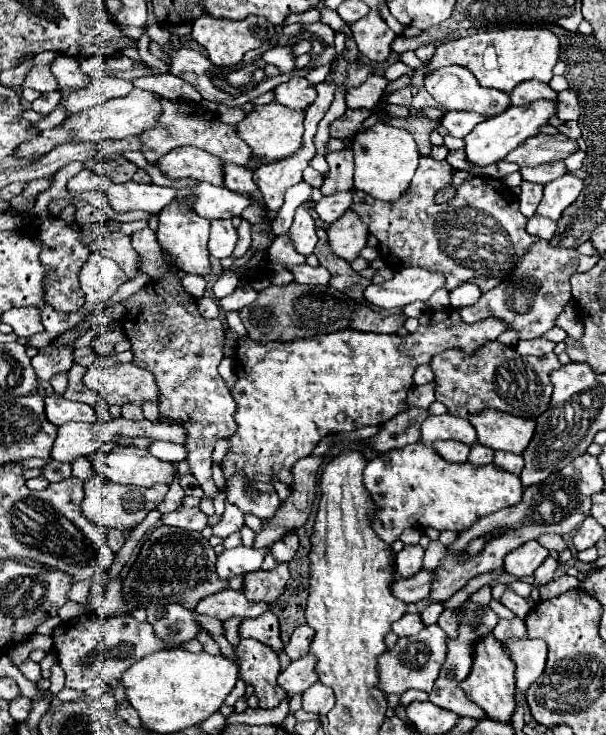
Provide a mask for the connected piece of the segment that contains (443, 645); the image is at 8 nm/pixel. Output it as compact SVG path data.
M437 624L425 626L415 636L399 638L397 644L393 648L387 648L383 656L377 660L377 670L379 670L377 688L383 694L395 694L395 696L401 696L403 692L413 688L431 692L433 682L439 676L439 668L445 662L445 654L447 654L447 636Z

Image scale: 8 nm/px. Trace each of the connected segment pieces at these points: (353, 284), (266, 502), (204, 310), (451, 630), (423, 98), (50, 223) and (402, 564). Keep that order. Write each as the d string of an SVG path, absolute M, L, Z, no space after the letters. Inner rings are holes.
M317 226L317 236L319 242L315 246L315 256L319 258L321 266L327 268L331 272L331 280L329 286L337 288L339 292L345 292L351 300L367 304L363 298L363 290L369 286L369 280L361 278L347 260L341 260L337 256L333 256L333 250L329 248L329 240L327 240L327 232L323 226Z
M231 476L225 482L225 492L229 504L235 504L243 514L257 516L261 522L269 520L281 504L273 484L245 480L245 476Z
M203 296L197 300L197 310L205 318L217 318L219 316L219 306L211 296Z
M443 610L439 618L439 626L447 632L447 636L457 636L457 610Z
M420 88L418 93L413 96L412 106L416 110L421 110L425 107L436 107L442 110L444 114L448 112L445 107L443 107L433 99L433 97L427 92L427 90L425 90L425 88Z
M49 218L39 224L39 236L43 240L43 252L39 260L47 268L45 300L49 300L49 304L53 304L53 308L57 308L59 312L79 310L85 302L85 296L79 288L79 268L89 256L89 248L79 242L77 224L65 224L61 218Z
M419 544L415 546L405 546L397 556L395 556L395 570L399 576L411 578L421 570L423 564L423 548Z

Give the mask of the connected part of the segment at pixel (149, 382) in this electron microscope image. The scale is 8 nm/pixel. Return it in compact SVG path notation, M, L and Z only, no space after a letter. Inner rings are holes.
M113 354L99 356L83 376L85 386L99 394L109 406L133 402L141 406L145 400L157 400L159 390L153 374L131 364L119 362Z

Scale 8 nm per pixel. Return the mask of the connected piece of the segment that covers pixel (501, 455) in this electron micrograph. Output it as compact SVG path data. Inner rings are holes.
M495 452L495 458L493 462L507 470L507 472L513 472L513 474L521 474L521 468L523 468L523 458L519 454L511 454L511 452Z

